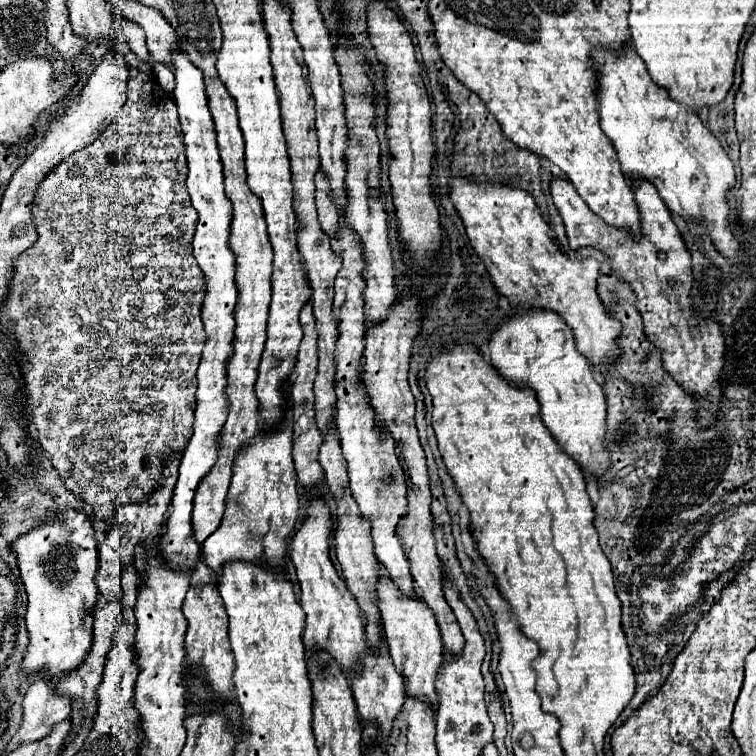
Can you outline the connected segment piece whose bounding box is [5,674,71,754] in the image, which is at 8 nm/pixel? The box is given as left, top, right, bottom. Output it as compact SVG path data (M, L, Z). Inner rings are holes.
M41 674L33 678L25 698L23 698L23 722L19 732L13 736L5 754L15 750L25 742L35 742L45 738L53 724L63 722L71 714L71 698L63 698L55 694L51 678L43 678Z

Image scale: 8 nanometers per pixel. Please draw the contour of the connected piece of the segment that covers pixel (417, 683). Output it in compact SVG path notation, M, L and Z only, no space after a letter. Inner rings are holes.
M379 566L379 610L383 614L385 638L389 644L391 658L395 662L395 668L405 678L405 692L437 708L435 678L443 660L443 642L433 610L421 598L411 598L397 590L383 566Z

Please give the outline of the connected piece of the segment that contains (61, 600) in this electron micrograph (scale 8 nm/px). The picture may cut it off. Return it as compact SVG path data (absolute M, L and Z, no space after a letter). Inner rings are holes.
M65 508L51 520L41 522L13 540L11 550L17 556L17 566L29 594L25 614L29 646L21 670L31 676L47 670L51 678L61 678L63 674L75 670L91 648L91 610L97 604L95 530L85 512Z

